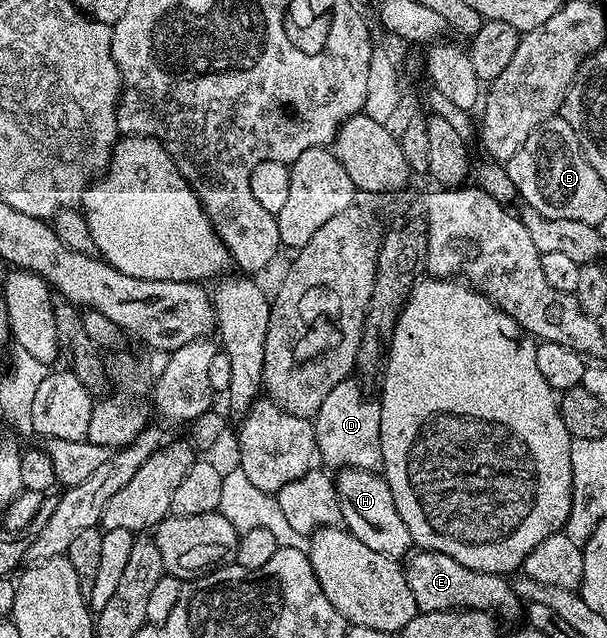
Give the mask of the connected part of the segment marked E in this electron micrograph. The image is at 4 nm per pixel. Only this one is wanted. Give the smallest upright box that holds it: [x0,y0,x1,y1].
[404,550,522,620]

